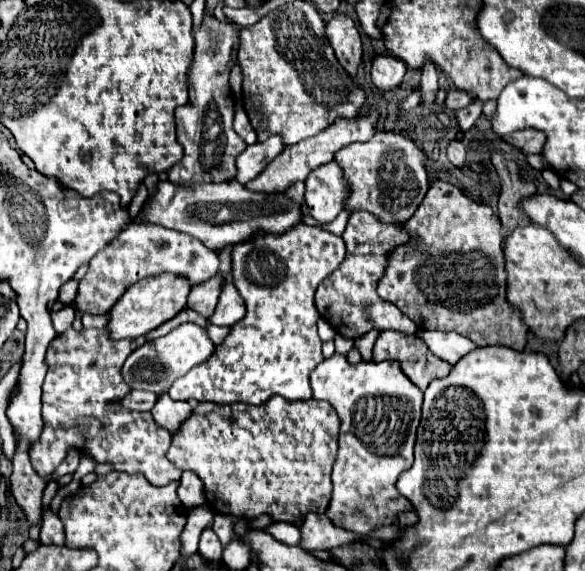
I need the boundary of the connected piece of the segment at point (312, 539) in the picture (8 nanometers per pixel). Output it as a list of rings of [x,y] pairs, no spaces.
[[[305,513],[295,525],[301,531],[299,545],[305,551],[331,551],[351,543],[353,539],[363,537],[363,535],[351,535],[349,531],[343,531],[341,527],[337,527],[325,515],[319,513]]]

